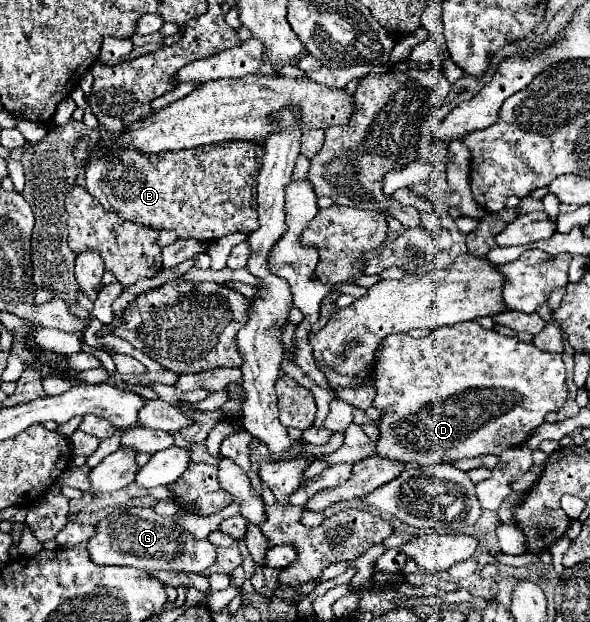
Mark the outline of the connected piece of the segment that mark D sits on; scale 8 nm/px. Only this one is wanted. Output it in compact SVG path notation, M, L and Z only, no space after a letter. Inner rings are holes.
M478 322L436 328L424 338L390 334L382 340L372 382L378 388L374 406L384 412L380 418L380 440L376 442L378 456L404 458L408 466L452 464L460 458L500 454L522 444L544 422L544 416L560 410L568 398L562 354L542 352L532 342L486 330Z

